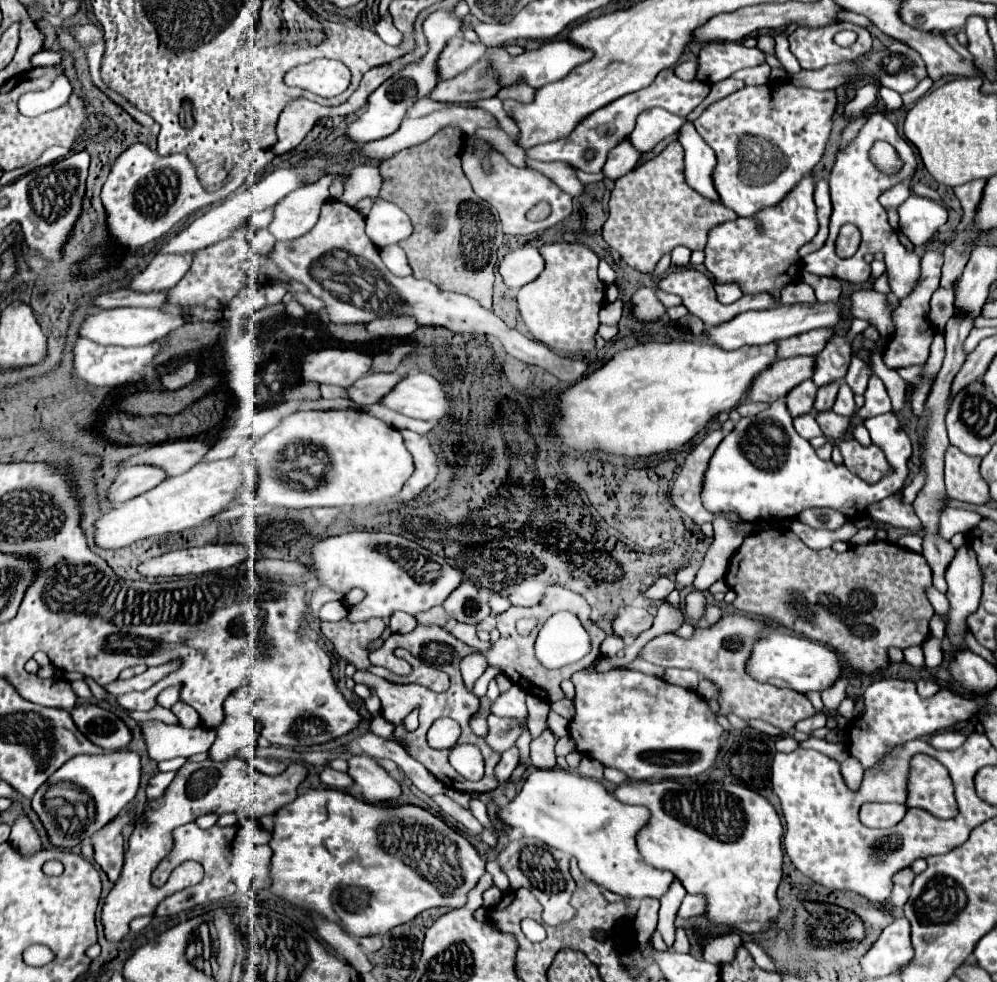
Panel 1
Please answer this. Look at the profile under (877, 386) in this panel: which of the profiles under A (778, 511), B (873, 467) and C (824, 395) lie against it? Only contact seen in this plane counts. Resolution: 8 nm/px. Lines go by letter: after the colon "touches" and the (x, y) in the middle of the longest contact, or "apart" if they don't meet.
A: touches (878, 414)
B: apart
C: apart

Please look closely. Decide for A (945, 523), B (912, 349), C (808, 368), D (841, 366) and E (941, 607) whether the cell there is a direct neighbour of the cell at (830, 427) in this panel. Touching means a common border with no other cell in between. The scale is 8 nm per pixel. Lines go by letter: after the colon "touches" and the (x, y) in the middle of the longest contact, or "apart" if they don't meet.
A: apart
B: apart
C: apart
D: apart
E: apart

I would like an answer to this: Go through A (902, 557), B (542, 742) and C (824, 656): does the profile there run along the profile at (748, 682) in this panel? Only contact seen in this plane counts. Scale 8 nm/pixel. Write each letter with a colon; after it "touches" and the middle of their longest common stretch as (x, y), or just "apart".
A: touches (757, 618)
B: apart
C: touches (761, 680)

